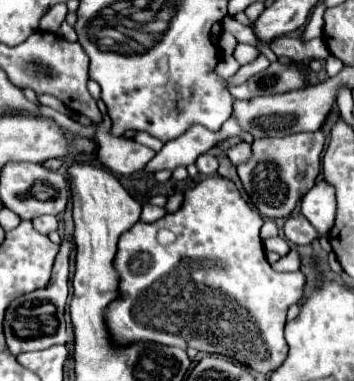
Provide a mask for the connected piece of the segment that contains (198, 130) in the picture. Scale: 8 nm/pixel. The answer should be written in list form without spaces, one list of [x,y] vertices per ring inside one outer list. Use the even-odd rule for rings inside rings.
[[[230,118],[226,122],[226,126],[222,126],[220,132],[210,132],[204,126],[194,124],[180,138],[166,142],[164,148],[146,164],[146,170],[156,172],[156,170],[162,170],[162,168],[174,170],[176,166],[190,166],[190,164],[196,162],[196,158],[200,154],[206,154],[216,142],[220,142],[228,136],[236,136],[236,134],[240,134],[244,138],[244,142],[252,142],[250,134],[242,132],[234,118]]]

